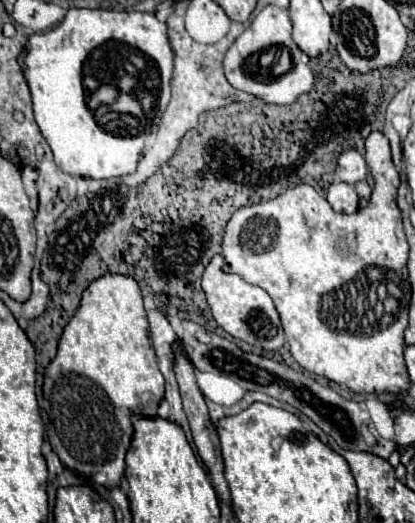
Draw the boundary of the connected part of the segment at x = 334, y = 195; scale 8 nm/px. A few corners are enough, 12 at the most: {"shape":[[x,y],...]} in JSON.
{"shape":[[333,182],[327,202],[337,212],[357,212],[359,196],[351,184]]}

